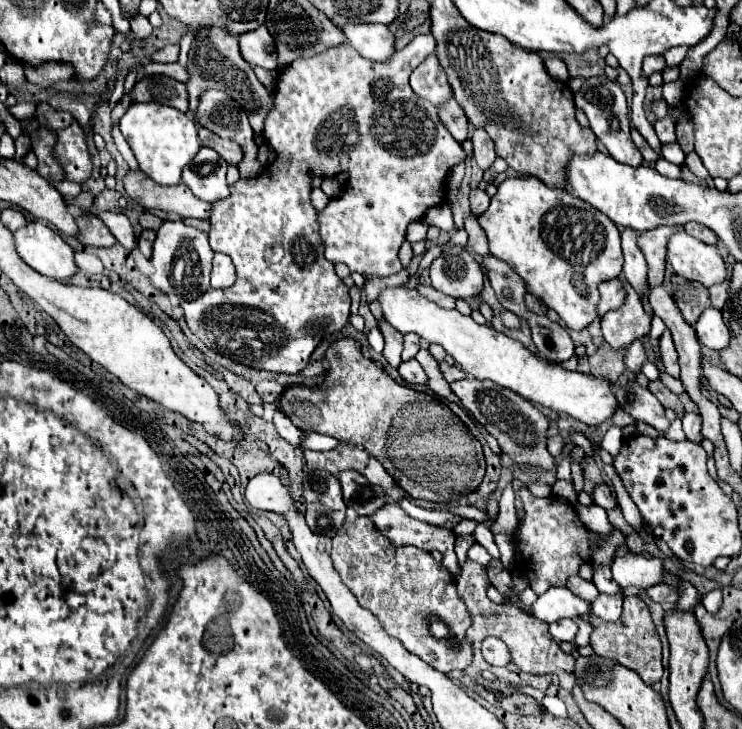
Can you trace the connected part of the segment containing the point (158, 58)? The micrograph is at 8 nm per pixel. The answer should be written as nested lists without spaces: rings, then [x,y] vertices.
[[[165,46],[161,50],[157,50],[155,54],[151,54],[147,58],[147,62],[163,62],[163,64],[171,64],[175,62],[179,56],[179,46]]]

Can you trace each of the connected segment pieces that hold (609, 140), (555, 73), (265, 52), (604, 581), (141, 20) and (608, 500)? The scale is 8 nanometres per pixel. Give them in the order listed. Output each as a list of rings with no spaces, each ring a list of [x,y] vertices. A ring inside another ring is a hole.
[[[587,78],[585,86],[575,94],[575,106],[587,114],[589,128],[593,130],[597,140],[607,148],[607,152],[617,162],[623,162],[623,164],[629,164],[635,168],[641,166],[643,156],[635,148],[635,144],[629,136],[629,128],[631,128],[629,126],[629,110],[627,110],[625,94],[623,94],[621,86],[617,86],[617,82],[611,82],[607,78]]]
[[[547,58],[547,60],[545,60],[545,68],[547,68],[547,72],[549,72],[553,78],[569,80],[569,72],[567,72],[567,66],[565,66],[563,60],[559,60],[559,58]]]
[[[259,26],[257,30],[251,30],[247,34],[241,34],[239,46],[241,46],[241,56],[251,66],[261,66],[265,70],[277,68],[277,50],[265,26]]]
[[[607,568],[607,570],[595,570],[593,572],[593,584],[597,586],[597,590],[601,592],[601,594],[613,594],[613,596],[619,596],[617,594],[617,584],[615,584],[615,580],[611,578],[611,570]]]
[[[137,14],[137,16],[131,18],[131,30],[135,32],[137,38],[149,38],[151,32],[153,32],[153,26],[151,26],[151,22],[145,16]]]
[[[597,484],[591,492],[591,498],[593,498],[593,504],[609,510],[609,508],[615,508],[615,500],[611,496],[611,490],[607,484]]]

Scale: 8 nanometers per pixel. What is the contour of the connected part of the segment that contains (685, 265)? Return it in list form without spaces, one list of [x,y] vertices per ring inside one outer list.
[[[675,232],[667,242],[667,262],[671,262],[675,274],[713,286],[725,278],[725,262],[715,246],[703,244],[687,232]]]

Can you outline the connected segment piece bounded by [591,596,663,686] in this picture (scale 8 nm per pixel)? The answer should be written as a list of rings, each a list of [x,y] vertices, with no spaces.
[[[625,596],[623,614],[621,614],[619,622],[615,622],[615,624],[597,622],[595,616],[591,616],[591,622],[595,628],[591,634],[591,648],[595,650],[595,654],[607,656],[607,658],[635,670],[647,686],[653,686],[655,682],[661,680],[661,676],[663,676],[661,640],[659,640],[653,620],[651,620],[651,612],[639,596]]]

